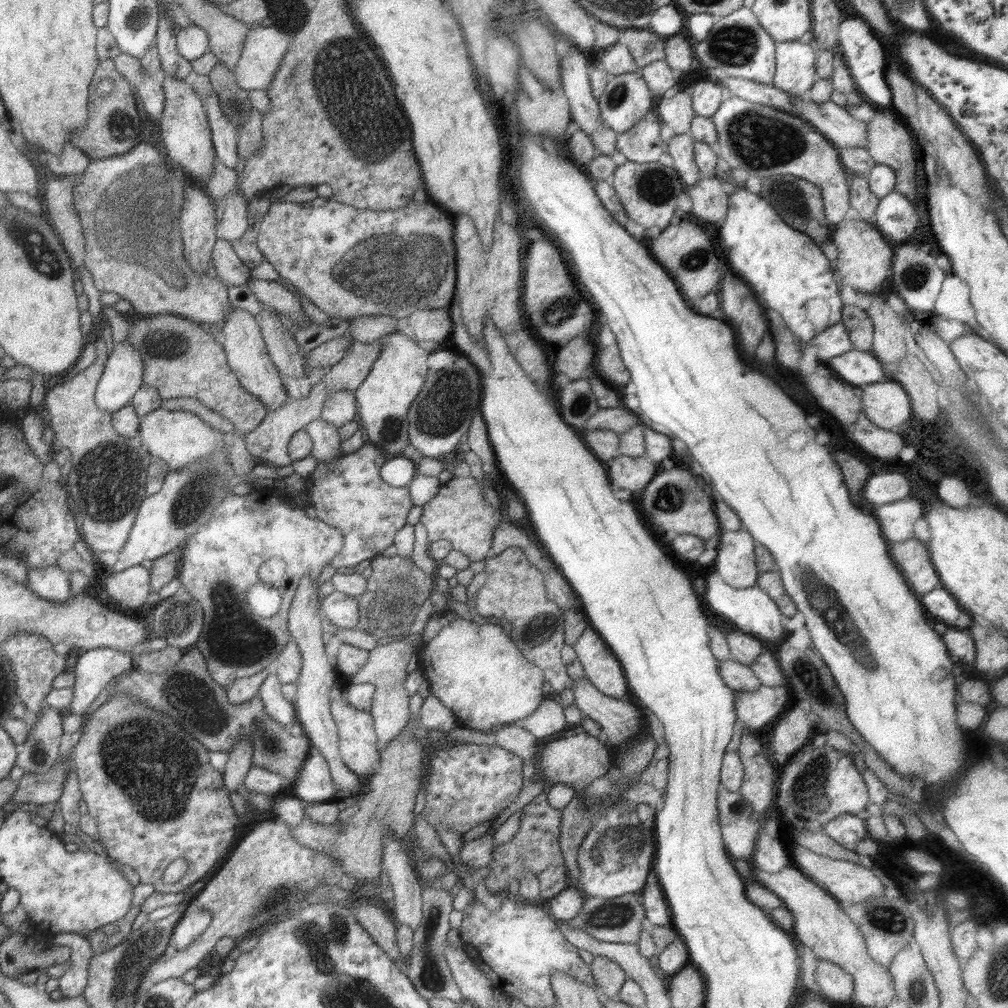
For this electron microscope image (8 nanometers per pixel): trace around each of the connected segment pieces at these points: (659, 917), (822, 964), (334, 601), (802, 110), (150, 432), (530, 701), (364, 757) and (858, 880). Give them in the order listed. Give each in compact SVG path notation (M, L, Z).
M653 872L647 876L645 888L639 894L643 910L645 910L645 918L653 924L653 926L671 926L671 912L669 906L665 902L665 896L661 892L661 886L657 884L657 878L653 876Z
M819 960L815 966L815 982L819 994L831 1002L851 1002L853 994L853 980L851 976L829 960Z
M331 592L321 600L321 614L331 620L337 628L357 628L359 626L359 602L343 592Z
M795 98L793 100L797 116L803 118L809 126L813 126L817 132L821 132L835 150L849 150L849 148L863 148L867 146L867 124L857 122L857 118L851 118L847 110L837 106L835 102L827 100L821 104L815 104L811 100Z
M161 406L157 410L151 410L149 414L145 414L141 418L139 438L141 438L143 446L147 448L147 452L155 460L167 462L169 470L173 470L173 472L181 470L187 464L193 464L201 458L211 456L211 452L215 452L217 448L229 446L229 438L225 438L219 432L211 430L211 426L203 424L191 410L189 412L167 412Z
M455 618L451 624L443 626L441 632L429 640L427 644L419 646L419 668L425 674L425 680L431 686L431 696L439 698L439 702L445 708L451 708L455 712L459 726L467 726L471 730L483 730L487 732L493 726L511 724L513 720L527 718L539 702L545 698L541 694L541 682L545 682L541 668L531 664L511 642L511 636L505 636L501 626L495 624L475 624L467 622L463 618Z
M331 702L331 714L337 724L343 764L357 776L373 774L381 762L373 716L341 702Z
M787 842L787 852L791 856L791 864L813 884L821 886L823 890L827 890L833 898L837 898L837 902L841 902L843 906L847 904L859 904L863 900L869 898L879 898L883 896L883 882L869 870L863 868L859 864L847 862L847 860L833 860L833 858L825 858L825 856L817 856L813 852L809 852L807 848L795 844L795 842Z

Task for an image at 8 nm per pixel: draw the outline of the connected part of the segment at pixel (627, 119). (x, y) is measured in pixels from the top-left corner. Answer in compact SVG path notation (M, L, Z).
M639 72L611 76L603 94L597 98L601 120L613 132L623 134L645 118L651 110L653 94Z

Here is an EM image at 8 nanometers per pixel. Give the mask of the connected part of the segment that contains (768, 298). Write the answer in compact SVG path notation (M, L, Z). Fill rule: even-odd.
M735 186L729 194L727 216L719 224L717 234L729 268L747 282L769 312L779 312L783 324L803 344L841 322L841 288L829 260L807 234L785 224L763 196L745 190L745 186Z

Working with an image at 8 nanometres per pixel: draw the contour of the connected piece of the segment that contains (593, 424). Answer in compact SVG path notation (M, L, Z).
M599 408L585 422L585 430L611 430L617 436L627 434L627 430L633 430L637 426L641 426L639 416L625 408Z

